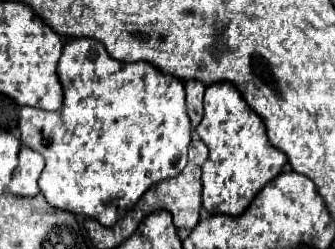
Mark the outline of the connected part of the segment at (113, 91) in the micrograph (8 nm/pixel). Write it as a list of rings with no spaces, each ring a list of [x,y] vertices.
[[[88,37],[70,39],[64,45],[58,77],[64,85],[64,107],[58,111],[22,107],[18,121],[20,139],[46,159],[38,185],[50,205],[74,215],[92,217],[110,227],[120,221],[154,183],[176,177],[186,167],[192,127],[184,105],[184,83],[178,77],[164,75],[146,61],[122,65],[108,55],[100,41]]]

